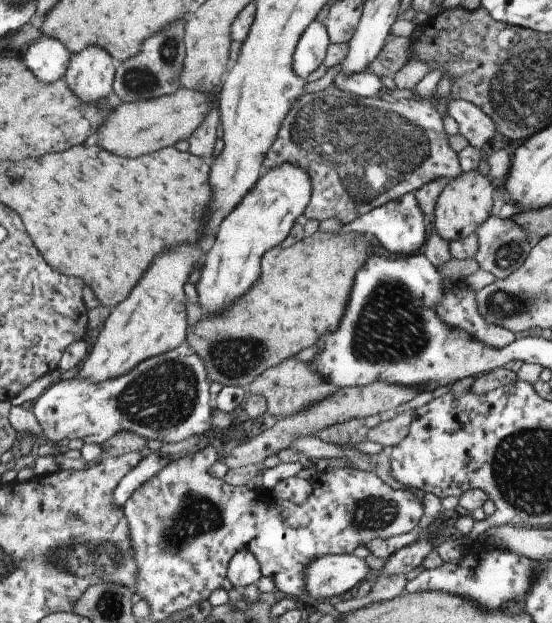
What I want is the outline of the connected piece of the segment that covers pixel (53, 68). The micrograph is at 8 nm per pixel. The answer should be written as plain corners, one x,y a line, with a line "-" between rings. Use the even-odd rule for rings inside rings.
44,36
29,47
25,59
43,81
55,83
67,76
72,54
60,39

